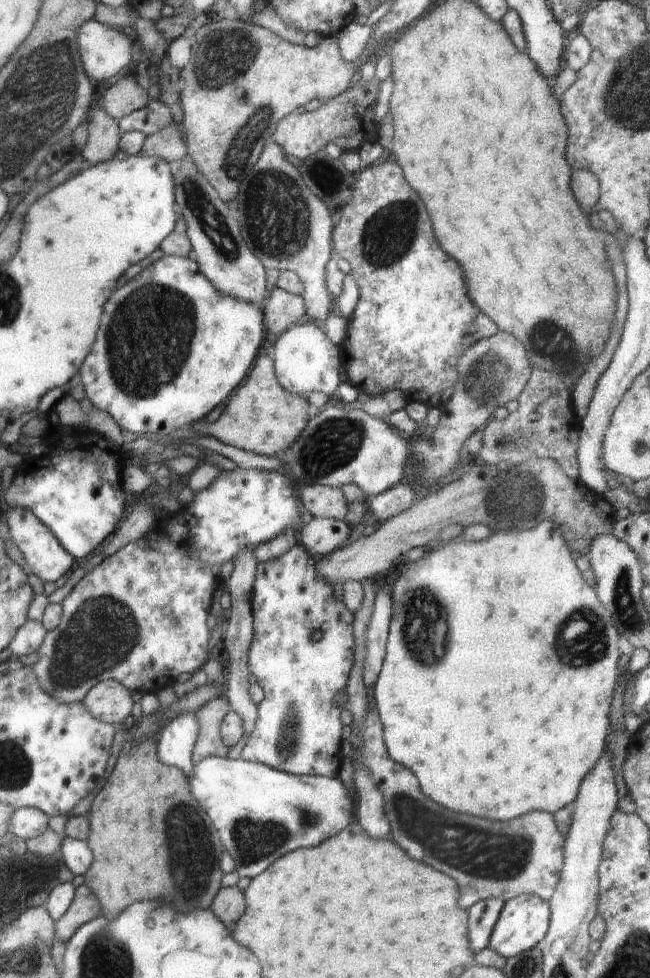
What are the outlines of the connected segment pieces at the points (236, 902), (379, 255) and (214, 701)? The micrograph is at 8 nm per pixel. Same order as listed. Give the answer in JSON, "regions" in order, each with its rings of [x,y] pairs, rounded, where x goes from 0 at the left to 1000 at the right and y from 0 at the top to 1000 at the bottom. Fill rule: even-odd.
{"regions":[[[[363,905],[358,907],[338,907],[325,926],[326,933],[345,943],[345,947],[360,953],[358,949],[378,928],[377,916]]],[[[600,160],[589,166],[578,166],[566,171],[560,170],[558,174],[551,177],[548,186],[545,186],[542,204],[529,211],[529,215],[525,218],[526,221],[523,221],[523,225],[520,225],[520,229],[517,229],[512,235],[512,259],[517,263],[528,263],[535,266],[540,274],[538,279],[545,282],[548,292],[551,292],[554,299],[545,321],[535,326],[532,344],[523,350],[523,354],[518,354],[522,356],[522,367],[525,372],[529,372],[532,384],[538,387],[538,392],[554,400],[555,405],[574,406],[582,405],[582,403],[588,404],[598,399],[615,399],[622,404],[625,412],[648,410],[658,416],[682,417],[686,411],[695,407],[695,403],[698,403],[698,393],[702,393],[702,387],[705,387],[702,372],[711,366],[711,360],[717,360],[735,348],[760,344],[766,339],[765,334],[757,327],[748,327],[748,323],[738,321],[738,317],[732,313],[726,313],[726,309],[720,307],[708,272],[695,264],[689,264],[677,256],[677,252],[671,249],[671,243],[668,243],[658,219],[652,215],[652,209],[640,200],[640,196],[631,192],[631,188],[625,186],[620,174],[605,160]]],[[[345,710],[338,713],[323,714],[314,722],[302,727],[302,736],[308,740],[308,751],[295,768],[295,781],[305,781],[308,777],[320,773],[348,775],[352,765],[342,761],[338,744],[345,733],[352,726],[348,724],[349,714]]]]}

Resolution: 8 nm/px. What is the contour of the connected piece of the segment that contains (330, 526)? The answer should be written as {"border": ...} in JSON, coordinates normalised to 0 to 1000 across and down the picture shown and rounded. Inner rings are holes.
{"border":[[[478,529],[458,541],[458,554],[486,572],[514,564],[517,560],[526,558],[526,554],[532,551],[542,551],[542,549],[537,544],[537,537],[529,533]]]}

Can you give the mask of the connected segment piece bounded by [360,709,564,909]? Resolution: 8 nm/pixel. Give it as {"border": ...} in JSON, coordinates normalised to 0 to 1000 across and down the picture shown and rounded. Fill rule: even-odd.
{"border":[[[578,725],[568,726],[560,736],[557,744],[557,765],[554,765],[554,775],[557,781],[569,787],[572,796],[578,798],[585,810],[591,814],[591,828],[594,836],[602,843],[600,857],[634,877],[643,881],[652,881],[658,885],[674,890],[705,904],[708,912],[708,928],[723,928],[737,920],[768,918],[777,923],[780,920],[800,916],[800,914],[822,915],[834,920],[845,921],[858,900],[862,900],[862,890],[868,883],[866,861],[868,857],[855,845],[851,833],[846,830],[822,828],[803,834],[797,834],[783,839],[742,838],[742,836],[726,836],[717,831],[702,832],[695,828],[680,826],[680,823],[658,818],[646,806],[640,793],[618,781],[606,779],[600,775],[591,754],[589,742]]]}

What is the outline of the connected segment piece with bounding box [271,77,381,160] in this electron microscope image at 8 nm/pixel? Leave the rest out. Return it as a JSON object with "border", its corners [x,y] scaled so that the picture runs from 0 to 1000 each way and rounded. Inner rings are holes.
{"border":[[[575,79],[569,84],[552,82],[526,96],[512,101],[500,101],[492,110],[480,115],[458,112],[431,122],[425,127],[417,143],[434,149],[438,157],[471,164],[474,160],[492,155],[505,145],[517,147],[523,153],[551,154],[560,145],[580,145],[583,127],[575,124],[575,109],[583,93],[585,82]]]}

